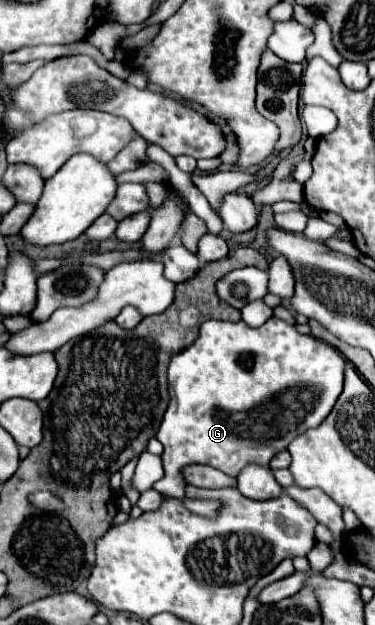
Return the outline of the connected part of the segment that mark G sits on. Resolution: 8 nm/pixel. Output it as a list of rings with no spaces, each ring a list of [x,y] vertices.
[[[270,317],[262,327],[256,327],[256,329],[248,327],[244,321],[238,321],[238,323],[232,323],[232,321],[216,321],[216,319],[204,321],[204,323],[200,325],[200,335],[198,335],[198,339],[196,339],[190,347],[186,347],[184,351],[176,353],[176,355],[170,359],[170,365],[168,365],[168,392],[170,401],[168,403],[168,409],[166,409],[166,413],[164,413],[164,421],[162,421],[162,425],[160,425],[158,433],[156,433],[156,439],[164,445],[162,461],[164,461],[164,471],[166,471],[166,475],[154,485],[154,489],[160,491],[162,495],[180,499],[190,511],[194,511],[194,513],[198,513],[198,515],[216,517],[218,515],[218,509],[220,509],[220,503],[205,503],[206,501],[195,502],[195,500],[188,499],[185,496],[187,483],[183,478],[182,469],[184,469],[186,465],[202,463],[202,465],[212,465],[212,467],[224,471],[224,473],[230,475],[230,477],[236,477],[236,475],[238,475],[246,465],[250,465],[250,463],[262,465],[262,467],[270,467],[270,459],[272,459],[276,453],[284,451],[284,449],[290,445],[290,441],[292,441],[294,437],[298,437],[298,435],[304,433],[306,429],[318,427],[318,425],[328,417],[328,413],[332,411],[336,399],[338,399],[340,393],[342,393],[344,365],[346,365],[346,361],[344,361],[344,357],[342,357],[342,353],[340,353],[338,349],[334,349],[334,347],[328,345],[326,341],[320,341],[320,339],[316,339],[316,337],[312,337],[312,335],[302,335],[302,333],[298,333],[294,325],[290,325],[290,323],[286,323],[286,321],[278,319],[278,317]]]

